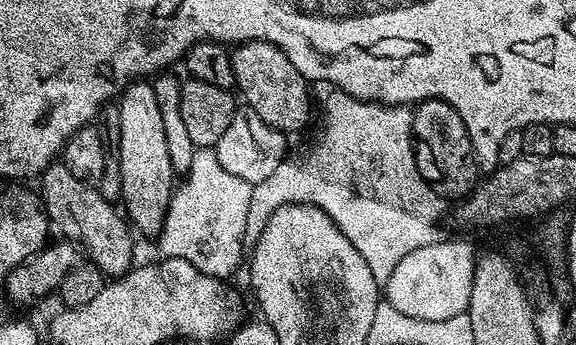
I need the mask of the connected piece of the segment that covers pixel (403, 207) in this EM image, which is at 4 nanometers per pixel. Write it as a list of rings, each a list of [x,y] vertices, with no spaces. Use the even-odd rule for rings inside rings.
[[[334,89],[333,94],[329,94],[325,98],[325,115],[322,116],[321,122],[325,127],[321,130],[321,135],[313,142],[309,154],[305,154],[302,158],[286,160],[279,164],[279,168],[275,168],[275,172],[271,172],[271,176],[267,176],[267,180],[256,183],[251,196],[251,208],[247,208],[247,224],[250,228],[264,227],[265,221],[273,215],[281,206],[287,206],[290,202],[306,202],[308,206],[317,206],[327,217],[335,223],[343,232],[343,236],[347,236],[347,240],[351,240],[351,244],[355,248],[359,248],[359,252],[363,256],[363,260],[367,260],[367,268],[371,268],[371,276],[375,276],[379,280],[384,280],[391,276],[391,272],[395,268],[395,264],[399,264],[399,260],[403,260],[403,256],[407,256],[409,250],[415,248],[423,248],[427,244],[438,241],[437,221],[441,218],[447,206],[446,199],[438,196],[434,190],[427,184],[427,180],[423,180],[423,176],[417,167],[417,152],[415,149],[415,139],[413,137],[413,110],[408,106],[385,106],[381,102],[364,102],[362,98],[351,96],[347,92]]]

